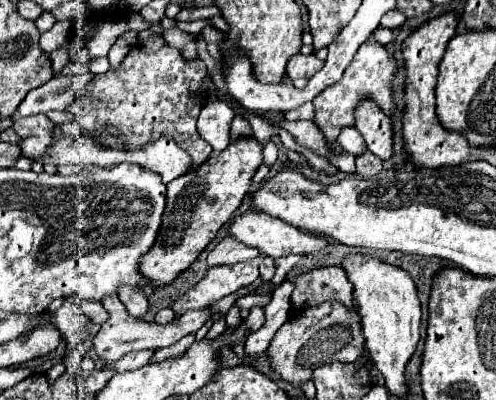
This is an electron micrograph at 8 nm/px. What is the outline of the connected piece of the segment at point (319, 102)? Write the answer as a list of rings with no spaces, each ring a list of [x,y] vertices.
[[[369,36],[361,48],[357,50],[353,62],[345,68],[345,74],[343,78],[325,88],[315,100],[315,124],[319,126],[319,130],[323,132],[329,148],[335,152],[335,154],[343,154],[345,150],[339,146],[337,142],[337,136],[341,134],[341,128],[345,126],[355,126],[355,108],[361,100],[369,98],[373,100],[381,112],[385,112],[387,116],[393,116],[395,112],[395,102],[393,102],[393,78],[397,74],[397,64],[395,64],[395,58],[385,50],[385,46],[381,46],[373,36]]]

